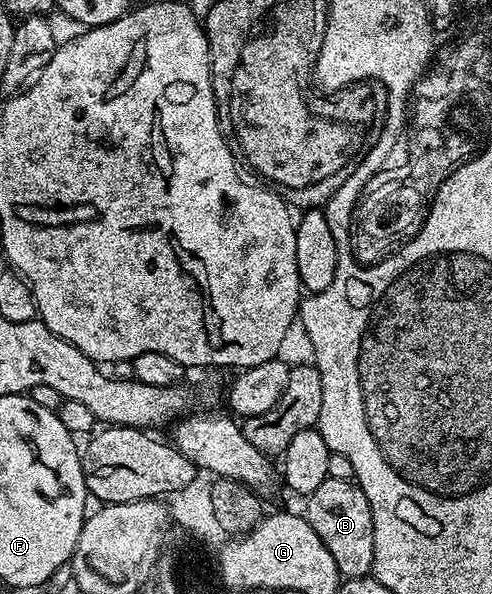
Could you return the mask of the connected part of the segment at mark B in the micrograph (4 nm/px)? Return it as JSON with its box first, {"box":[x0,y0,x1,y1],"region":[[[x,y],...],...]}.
{"box":[304,478,374,578],"region":[[[327,478],[316,486],[311,496],[305,497],[304,515],[308,526],[316,530],[320,542],[328,546],[328,554],[336,562],[338,573],[344,578],[351,576],[369,576],[374,570],[374,527],[372,510],[364,490],[354,480]]]}

